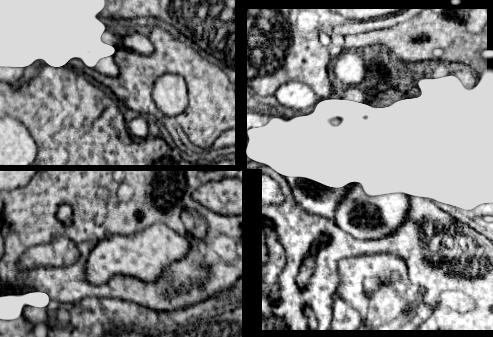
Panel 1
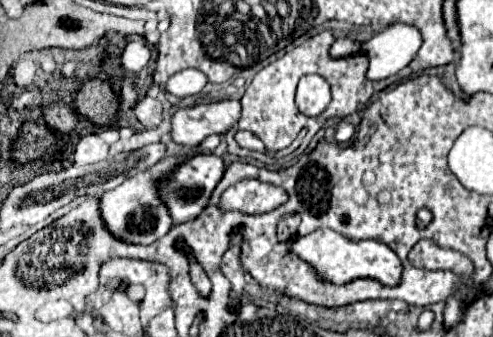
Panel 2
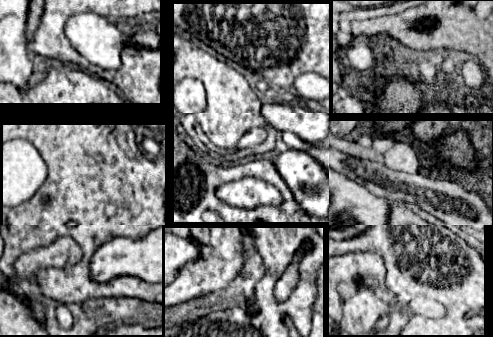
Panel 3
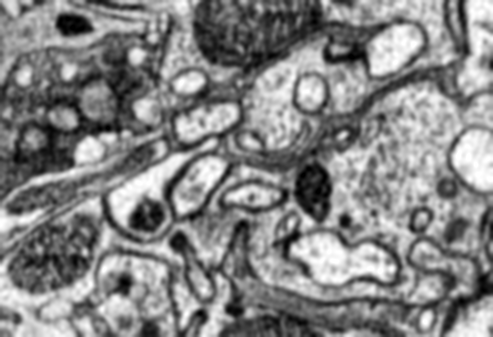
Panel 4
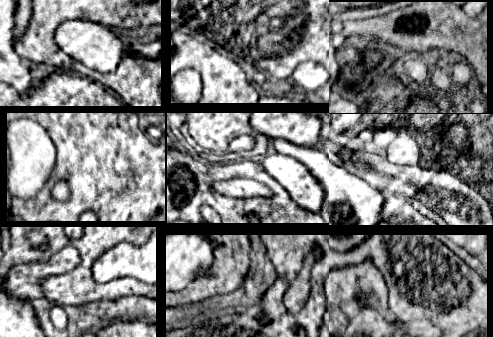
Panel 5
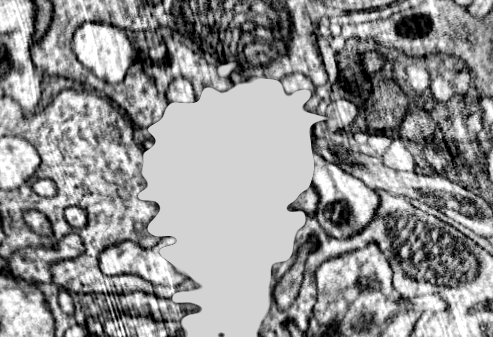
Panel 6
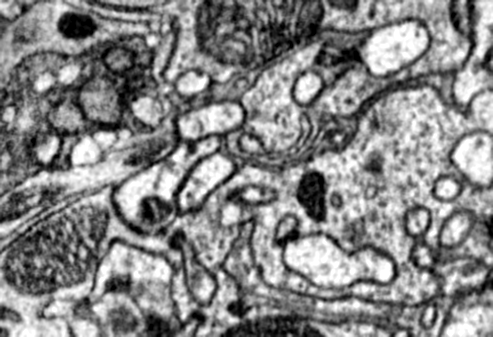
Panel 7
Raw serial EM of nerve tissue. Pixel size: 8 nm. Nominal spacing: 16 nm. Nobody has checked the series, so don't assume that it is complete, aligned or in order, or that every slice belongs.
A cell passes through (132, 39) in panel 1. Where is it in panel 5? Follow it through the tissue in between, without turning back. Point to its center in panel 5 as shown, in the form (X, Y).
(150, 50)

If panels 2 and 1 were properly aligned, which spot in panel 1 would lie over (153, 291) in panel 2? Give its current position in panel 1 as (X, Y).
(353, 283)

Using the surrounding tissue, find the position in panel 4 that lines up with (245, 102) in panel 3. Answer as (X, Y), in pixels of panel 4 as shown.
(256, 99)

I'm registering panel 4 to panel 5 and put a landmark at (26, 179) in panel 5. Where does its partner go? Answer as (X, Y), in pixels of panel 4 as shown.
(482, 177)

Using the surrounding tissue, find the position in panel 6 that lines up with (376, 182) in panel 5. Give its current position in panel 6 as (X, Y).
(374, 183)

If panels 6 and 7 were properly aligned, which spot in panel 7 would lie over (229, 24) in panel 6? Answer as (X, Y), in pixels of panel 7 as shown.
(260, 23)

